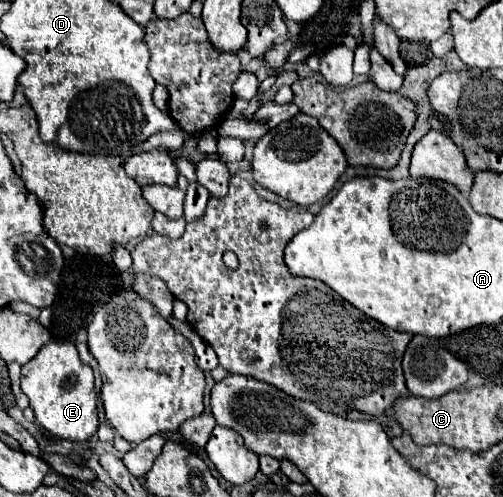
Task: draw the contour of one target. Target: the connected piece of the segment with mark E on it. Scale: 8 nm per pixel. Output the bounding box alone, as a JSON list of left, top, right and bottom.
[22,341,98,441]

